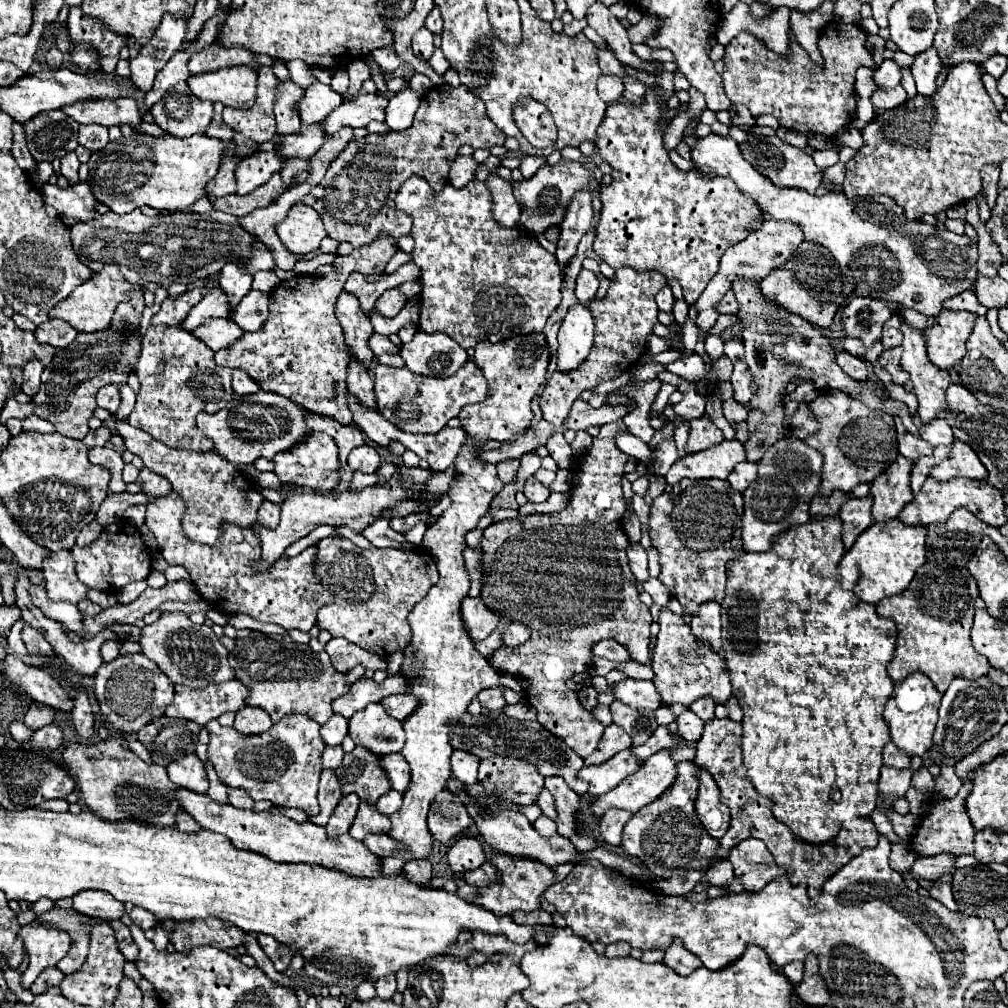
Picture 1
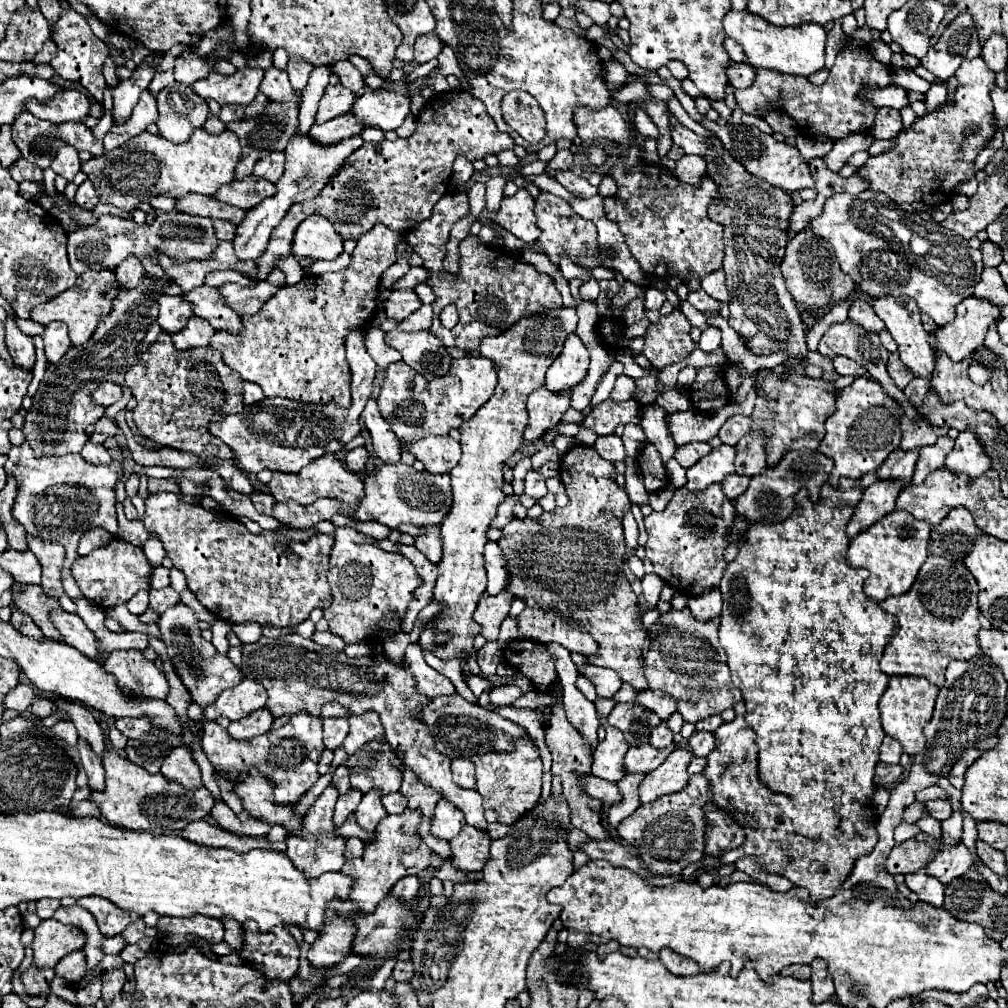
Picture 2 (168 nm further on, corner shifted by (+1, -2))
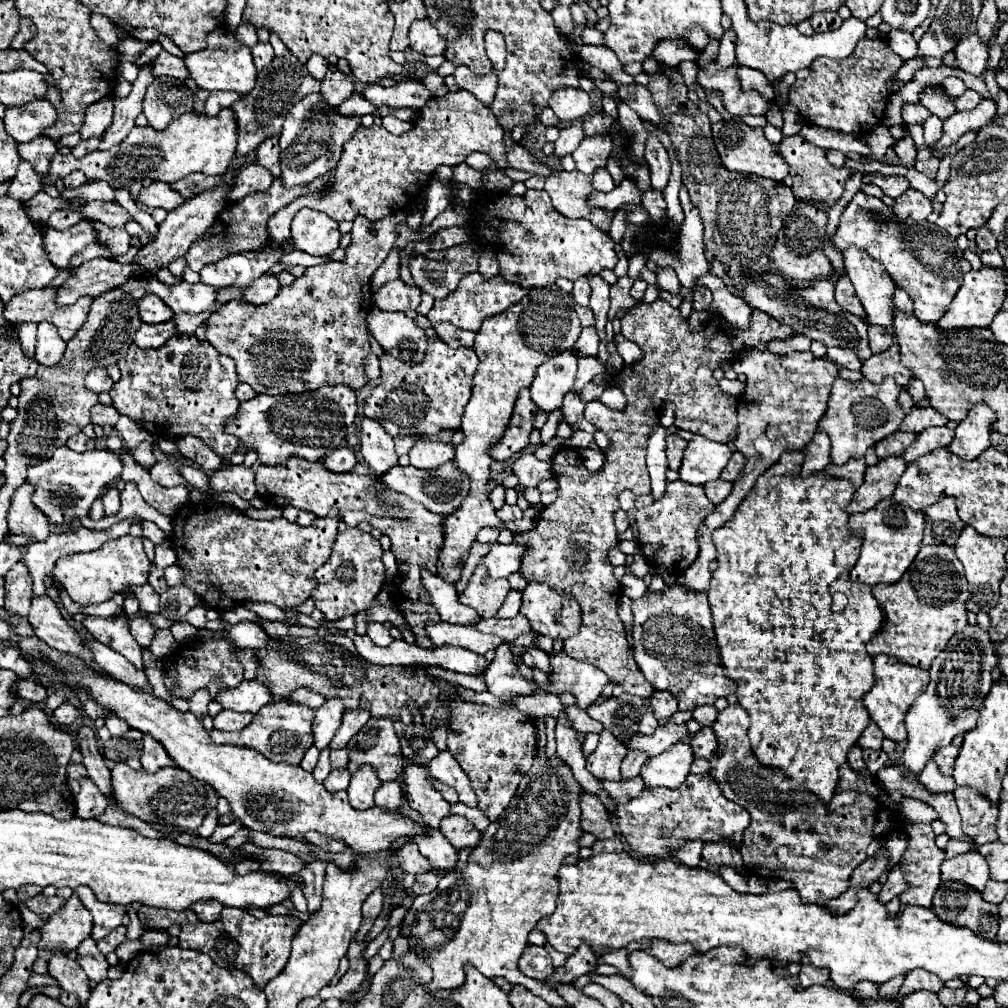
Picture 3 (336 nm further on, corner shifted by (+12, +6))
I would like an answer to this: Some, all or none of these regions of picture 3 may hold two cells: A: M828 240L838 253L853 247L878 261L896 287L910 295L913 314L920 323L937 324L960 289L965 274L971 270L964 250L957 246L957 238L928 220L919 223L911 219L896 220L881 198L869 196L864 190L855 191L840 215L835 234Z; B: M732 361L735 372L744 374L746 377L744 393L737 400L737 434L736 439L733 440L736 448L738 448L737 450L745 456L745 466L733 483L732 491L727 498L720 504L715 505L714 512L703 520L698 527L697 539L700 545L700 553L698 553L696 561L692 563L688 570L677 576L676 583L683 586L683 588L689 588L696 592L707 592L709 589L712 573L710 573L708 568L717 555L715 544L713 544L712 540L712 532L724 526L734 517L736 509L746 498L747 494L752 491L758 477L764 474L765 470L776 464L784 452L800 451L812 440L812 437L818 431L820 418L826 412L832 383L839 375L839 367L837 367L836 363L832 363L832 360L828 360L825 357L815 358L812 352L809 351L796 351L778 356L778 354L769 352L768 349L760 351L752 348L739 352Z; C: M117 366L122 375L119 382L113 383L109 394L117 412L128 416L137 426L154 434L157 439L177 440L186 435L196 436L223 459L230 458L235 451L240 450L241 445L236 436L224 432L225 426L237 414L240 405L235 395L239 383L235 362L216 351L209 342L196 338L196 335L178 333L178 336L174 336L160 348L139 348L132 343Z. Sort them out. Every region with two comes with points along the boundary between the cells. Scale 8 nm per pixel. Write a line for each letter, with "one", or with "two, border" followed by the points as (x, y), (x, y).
A: one
B: one
C: one

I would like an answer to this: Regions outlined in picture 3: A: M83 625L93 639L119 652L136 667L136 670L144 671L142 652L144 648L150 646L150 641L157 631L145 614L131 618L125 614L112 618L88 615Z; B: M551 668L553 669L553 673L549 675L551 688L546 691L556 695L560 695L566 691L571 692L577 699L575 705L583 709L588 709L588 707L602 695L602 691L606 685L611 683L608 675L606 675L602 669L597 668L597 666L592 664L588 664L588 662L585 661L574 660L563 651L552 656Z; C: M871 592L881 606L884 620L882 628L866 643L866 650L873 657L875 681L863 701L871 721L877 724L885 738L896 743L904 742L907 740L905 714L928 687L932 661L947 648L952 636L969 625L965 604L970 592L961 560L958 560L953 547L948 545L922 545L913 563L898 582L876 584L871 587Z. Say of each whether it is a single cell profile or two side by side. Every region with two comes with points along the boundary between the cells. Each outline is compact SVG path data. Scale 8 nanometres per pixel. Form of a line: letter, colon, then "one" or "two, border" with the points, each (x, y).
A: two, border (130, 618), (128, 620), (129, 633), (143, 648)
B: one
C: two, border (873, 657), (879, 653), (884, 653), (928, 671)

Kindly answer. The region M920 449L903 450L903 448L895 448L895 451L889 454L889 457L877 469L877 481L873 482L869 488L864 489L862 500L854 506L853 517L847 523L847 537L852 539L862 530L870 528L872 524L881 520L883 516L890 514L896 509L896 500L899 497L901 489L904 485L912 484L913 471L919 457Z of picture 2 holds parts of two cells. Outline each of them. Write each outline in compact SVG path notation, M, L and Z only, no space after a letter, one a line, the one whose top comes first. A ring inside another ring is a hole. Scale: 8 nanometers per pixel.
M895 448L889 457L877 469L877 478L881 480L899 480L904 485L912 484L913 471L919 457L920 449L903 450Z
M877 479L864 489L862 500L854 506L853 517L847 523L847 537L852 539L896 509L896 500L903 487L904 483L899 480Z

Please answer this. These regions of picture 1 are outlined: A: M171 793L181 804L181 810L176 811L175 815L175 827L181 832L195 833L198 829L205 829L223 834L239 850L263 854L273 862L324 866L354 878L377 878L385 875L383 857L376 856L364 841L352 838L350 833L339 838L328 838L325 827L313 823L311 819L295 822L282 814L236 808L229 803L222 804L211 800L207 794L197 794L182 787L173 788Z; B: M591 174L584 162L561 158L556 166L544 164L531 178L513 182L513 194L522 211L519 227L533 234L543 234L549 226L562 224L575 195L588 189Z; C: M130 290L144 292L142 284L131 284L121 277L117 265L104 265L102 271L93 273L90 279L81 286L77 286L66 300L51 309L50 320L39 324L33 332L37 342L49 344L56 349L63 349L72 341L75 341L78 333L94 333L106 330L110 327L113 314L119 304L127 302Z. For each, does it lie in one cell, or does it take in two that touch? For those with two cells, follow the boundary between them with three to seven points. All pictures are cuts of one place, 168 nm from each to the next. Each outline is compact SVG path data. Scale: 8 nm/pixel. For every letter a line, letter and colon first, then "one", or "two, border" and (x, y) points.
A: two, border (181, 809), (192, 818), (201, 828)
B: one
C: two, border (50, 319), (64, 319), (79, 332)

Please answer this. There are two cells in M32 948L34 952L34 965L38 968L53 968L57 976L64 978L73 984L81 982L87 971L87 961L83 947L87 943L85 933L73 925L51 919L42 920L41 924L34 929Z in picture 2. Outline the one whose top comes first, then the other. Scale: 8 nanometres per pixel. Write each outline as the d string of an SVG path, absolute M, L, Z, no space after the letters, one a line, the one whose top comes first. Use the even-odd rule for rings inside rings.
M51 919L42 920L34 929L32 948L34 965L53 968L69 953L83 950L87 943L85 933L73 925Z
M79 950L67 954L55 965L54 970L57 976L64 978L67 982L73 984L81 982L87 971L89 971L85 953L83 953L83 950Z

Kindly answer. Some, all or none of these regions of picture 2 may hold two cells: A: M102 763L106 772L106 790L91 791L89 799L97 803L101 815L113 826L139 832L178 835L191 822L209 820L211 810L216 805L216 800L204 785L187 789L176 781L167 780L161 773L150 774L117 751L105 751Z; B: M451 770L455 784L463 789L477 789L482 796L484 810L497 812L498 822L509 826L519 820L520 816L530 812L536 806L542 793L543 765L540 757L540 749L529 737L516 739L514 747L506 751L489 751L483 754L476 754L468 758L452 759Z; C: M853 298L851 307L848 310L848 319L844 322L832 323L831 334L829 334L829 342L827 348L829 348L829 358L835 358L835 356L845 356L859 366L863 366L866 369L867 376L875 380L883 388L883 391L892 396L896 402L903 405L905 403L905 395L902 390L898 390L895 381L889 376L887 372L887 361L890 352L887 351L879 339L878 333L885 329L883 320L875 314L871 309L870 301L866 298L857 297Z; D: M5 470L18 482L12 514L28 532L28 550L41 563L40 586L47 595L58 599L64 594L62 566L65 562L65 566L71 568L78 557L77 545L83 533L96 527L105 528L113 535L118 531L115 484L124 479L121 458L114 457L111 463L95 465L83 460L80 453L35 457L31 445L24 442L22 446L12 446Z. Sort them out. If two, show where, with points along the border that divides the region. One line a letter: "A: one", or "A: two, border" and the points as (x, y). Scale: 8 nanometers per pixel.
A: one
B: two, border (470, 759), (475, 768), (476, 788)
C: two, border (848, 319), (852, 319), (868, 330), (877, 333)
D: two, border (28, 534), (39, 535), (48, 541), (58, 543), (64, 549), (64, 561)

